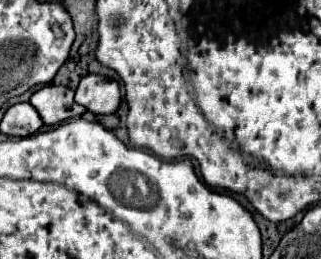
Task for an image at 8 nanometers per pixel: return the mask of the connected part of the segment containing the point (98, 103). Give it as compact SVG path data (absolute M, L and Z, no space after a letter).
M85 75L75 91L75 101L95 115L111 115L121 105L121 89L115 79Z

